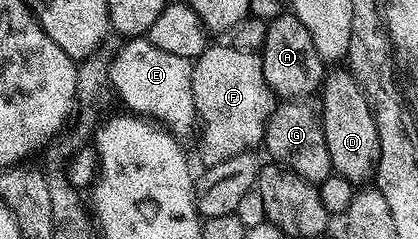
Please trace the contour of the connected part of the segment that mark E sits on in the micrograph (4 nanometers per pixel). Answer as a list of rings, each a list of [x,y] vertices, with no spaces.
[[[129,39],[125,46],[108,62],[109,84],[112,92],[121,96],[128,112],[148,119],[161,129],[168,131],[174,138],[194,136],[197,108],[191,91],[190,58],[170,55],[159,51],[147,39]]]

